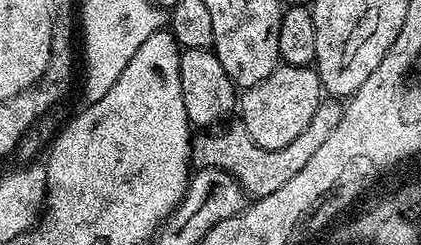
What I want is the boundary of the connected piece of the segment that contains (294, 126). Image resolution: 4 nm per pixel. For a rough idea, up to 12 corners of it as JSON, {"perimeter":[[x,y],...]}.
{"perimeter":[[311,66],[276,67],[238,95],[254,145],[282,149],[322,102]]}

